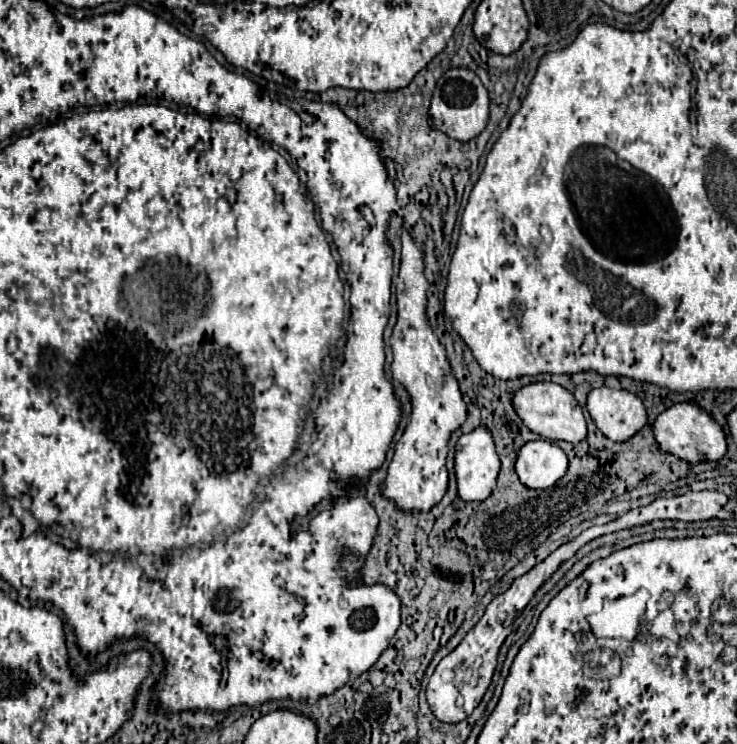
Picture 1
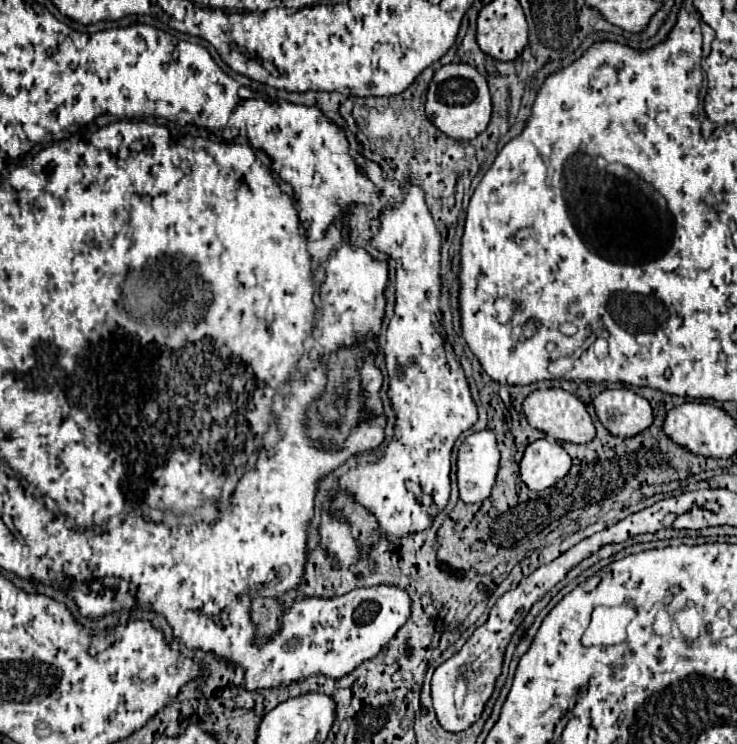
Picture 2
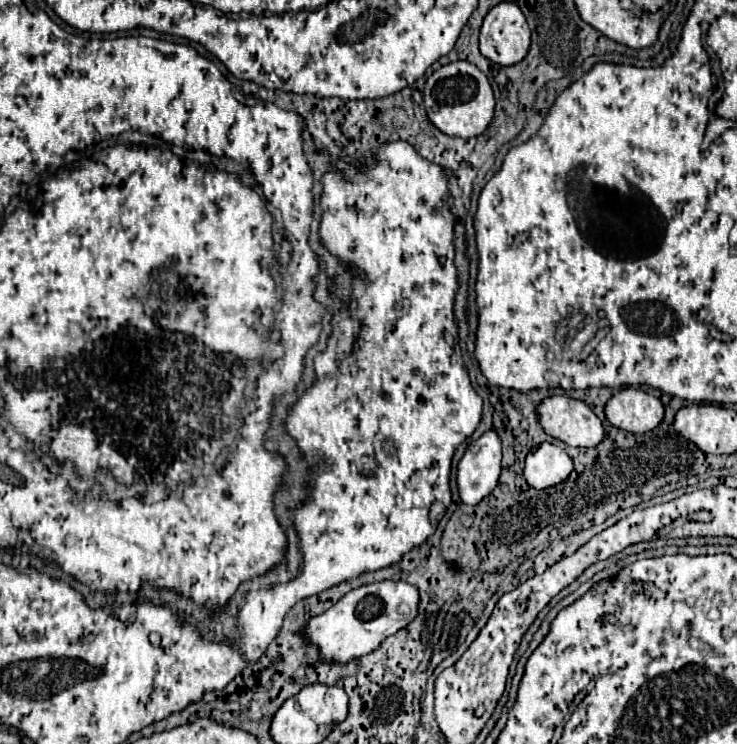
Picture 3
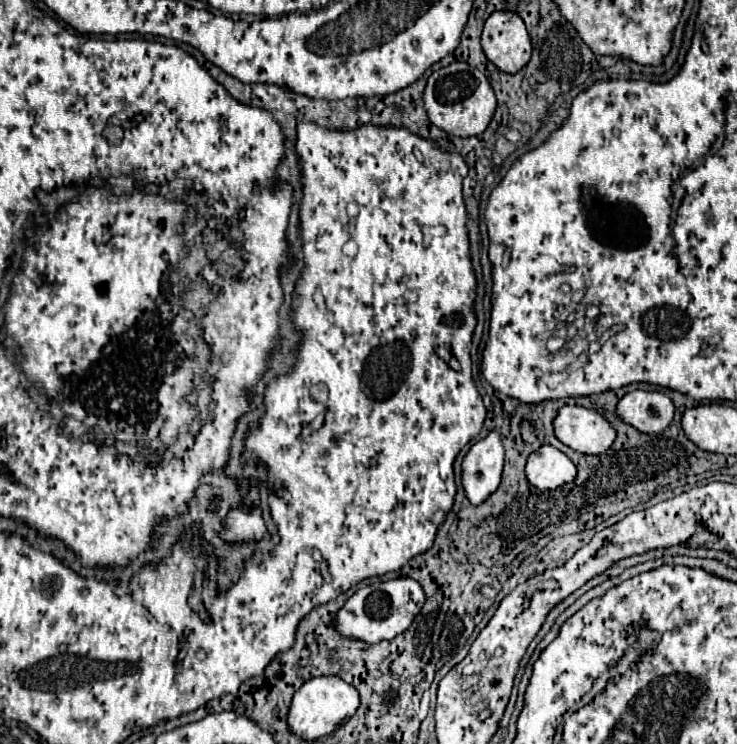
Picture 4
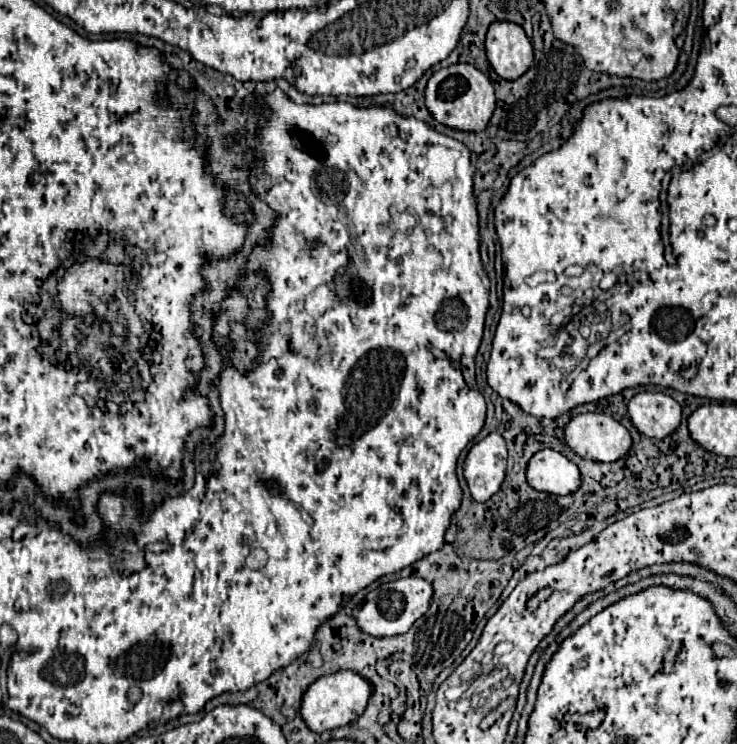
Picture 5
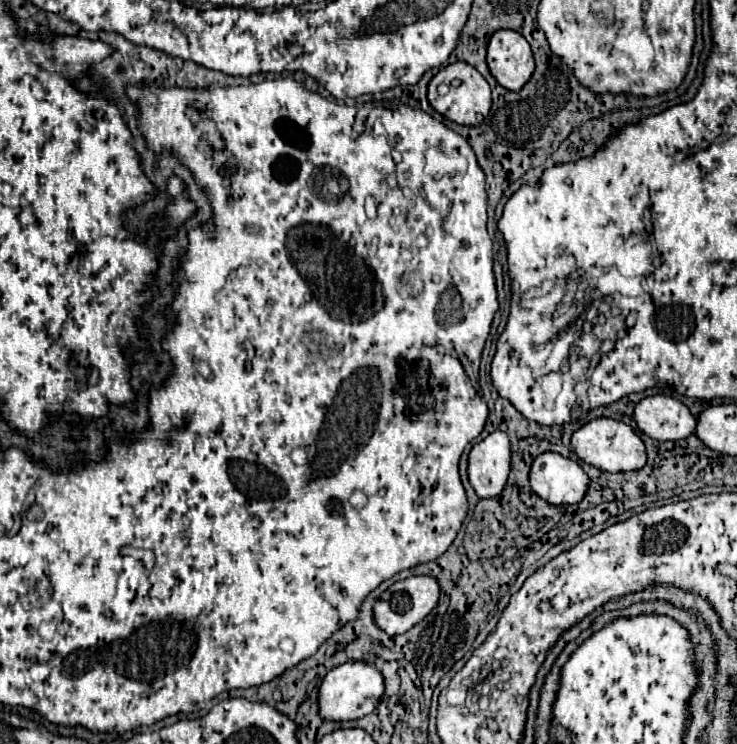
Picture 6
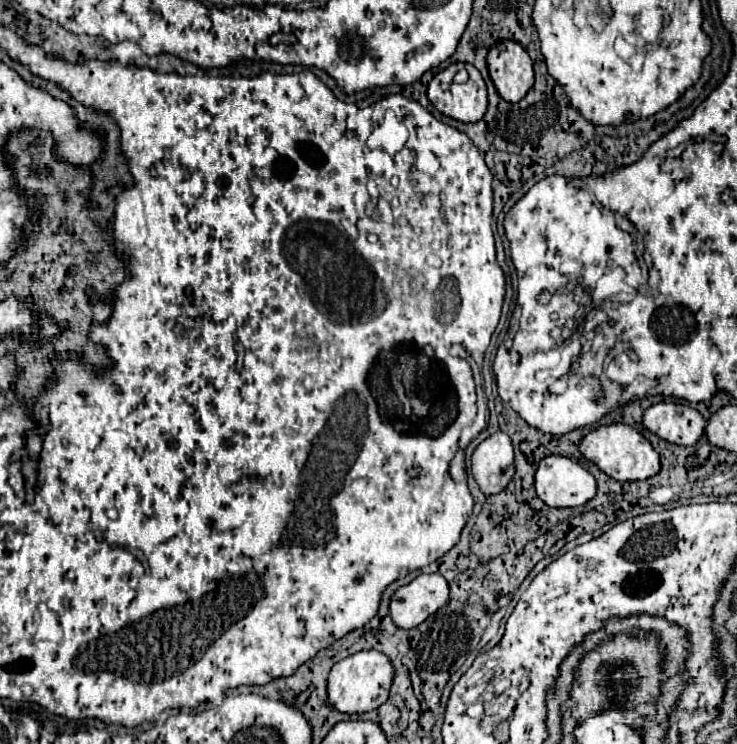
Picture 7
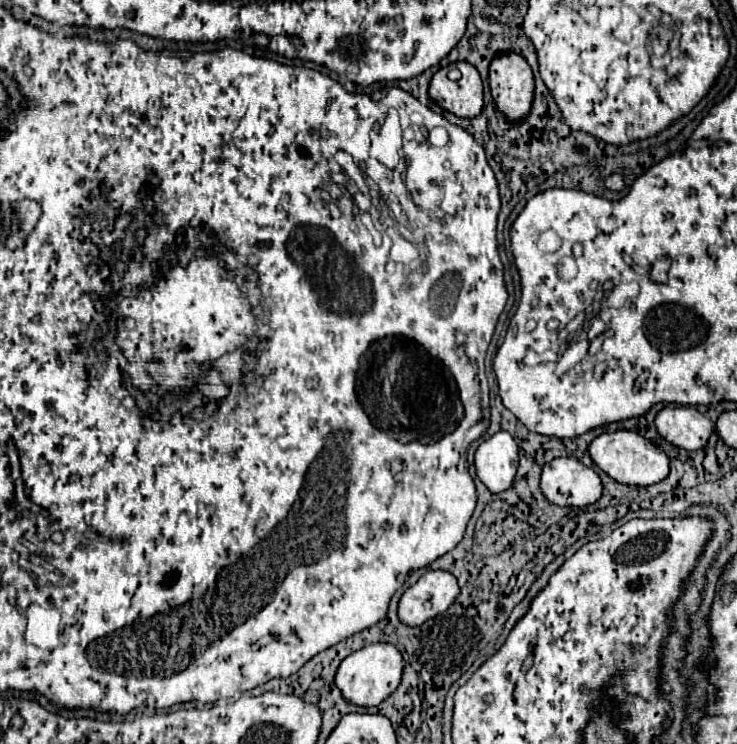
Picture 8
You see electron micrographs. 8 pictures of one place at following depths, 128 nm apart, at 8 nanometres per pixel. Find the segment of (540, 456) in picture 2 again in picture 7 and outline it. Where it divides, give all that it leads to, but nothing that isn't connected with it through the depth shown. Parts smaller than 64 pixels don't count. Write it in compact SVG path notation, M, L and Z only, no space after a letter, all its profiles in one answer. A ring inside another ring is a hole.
M546 456L536 470L536 494L548 506L584 506L596 492L594 476L570 458Z

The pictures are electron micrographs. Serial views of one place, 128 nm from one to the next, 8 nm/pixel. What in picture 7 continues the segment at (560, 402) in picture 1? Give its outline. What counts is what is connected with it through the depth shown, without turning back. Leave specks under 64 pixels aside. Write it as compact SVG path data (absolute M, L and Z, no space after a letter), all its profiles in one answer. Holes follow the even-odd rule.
M612 424L600 426L586 434L580 442L580 452L586 460L594 462L604 474L618 482L636 482L648 480L660 472L660 454L652 448L652 444L632 426L626 424Z

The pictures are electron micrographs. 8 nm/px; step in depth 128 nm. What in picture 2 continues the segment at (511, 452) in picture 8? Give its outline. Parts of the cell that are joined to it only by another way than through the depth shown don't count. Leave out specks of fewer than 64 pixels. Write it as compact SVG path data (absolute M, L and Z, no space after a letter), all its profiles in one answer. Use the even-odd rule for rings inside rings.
M492 430L470 434L458 450L458 488L460 500L466 504L482 502L490 496L500 452Z

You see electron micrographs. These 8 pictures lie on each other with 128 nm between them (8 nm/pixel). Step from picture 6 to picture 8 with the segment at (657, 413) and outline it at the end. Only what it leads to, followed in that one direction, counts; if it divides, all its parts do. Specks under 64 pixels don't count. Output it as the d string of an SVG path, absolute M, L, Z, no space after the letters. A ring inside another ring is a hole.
M690 406L664 408L656 416L656 428L662 438L684 450L700 450L714 432L708 416Z

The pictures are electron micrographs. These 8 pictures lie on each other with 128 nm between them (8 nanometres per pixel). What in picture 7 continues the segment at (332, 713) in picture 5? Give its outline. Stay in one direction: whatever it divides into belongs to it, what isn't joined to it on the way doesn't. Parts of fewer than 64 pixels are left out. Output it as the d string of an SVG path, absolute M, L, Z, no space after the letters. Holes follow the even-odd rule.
M362 650L332 666L328 678L328 700L336 710L346 714L370 712L380 708L388 700L392 680L394 680L392 660L380 650Z

